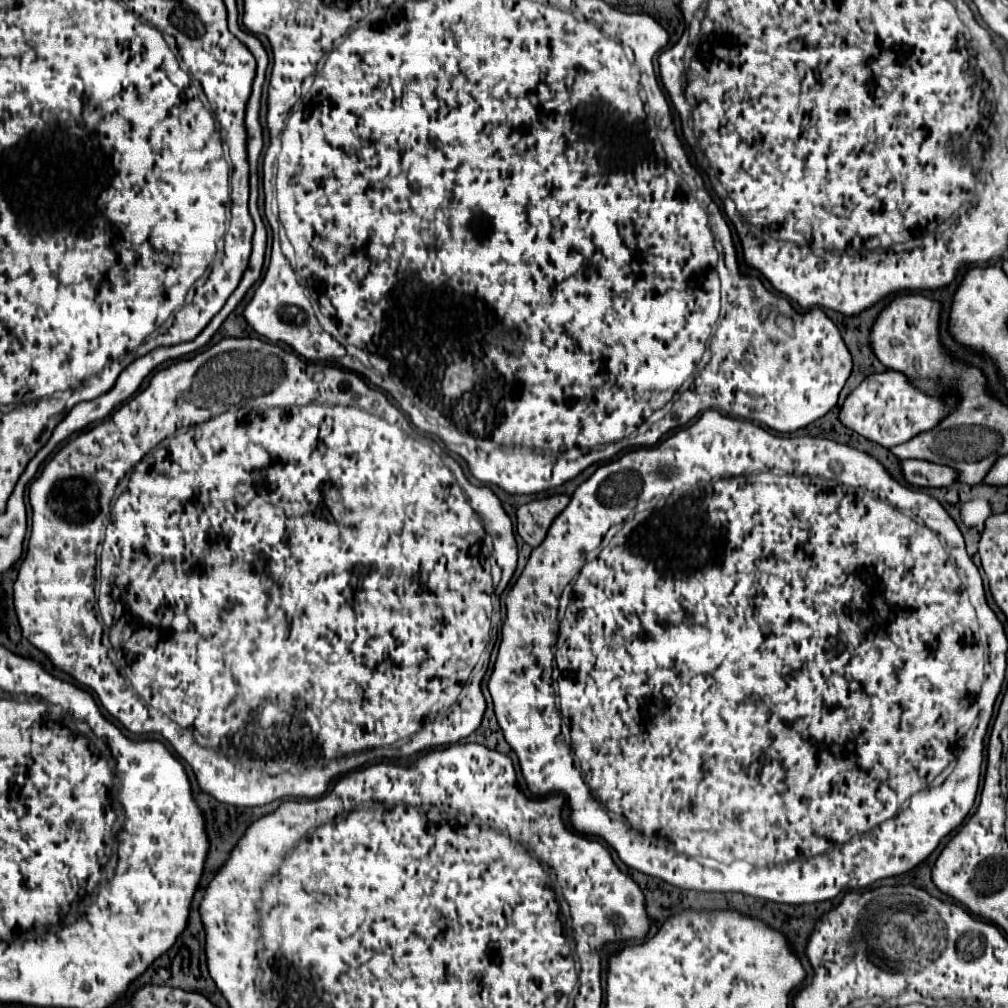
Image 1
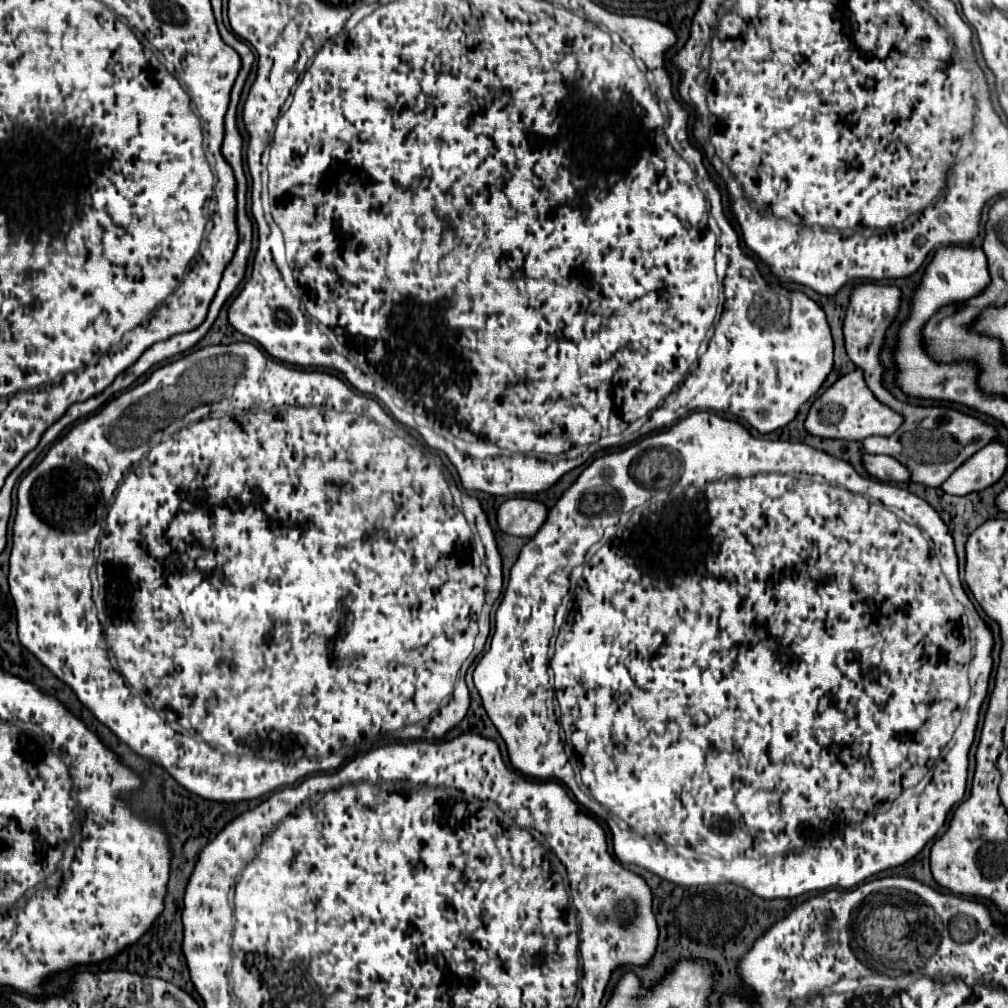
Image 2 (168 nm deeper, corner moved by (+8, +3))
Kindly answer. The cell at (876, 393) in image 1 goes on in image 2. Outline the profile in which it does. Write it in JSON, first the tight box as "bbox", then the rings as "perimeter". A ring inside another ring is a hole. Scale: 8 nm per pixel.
{"bbox":[805,369,903,441],"perimeter":[[[855,369],[843,375],[835,385],[831,385],[809,409],[805,429],[817,437],[831,437],[831,439],[847,439],[847,441],[863,441],[871,435],[889,437],[895,433],[903,423],[903,415],[881,403],[873,391],[867,387],[863,371]]]}

